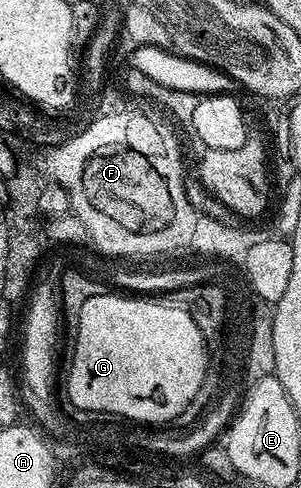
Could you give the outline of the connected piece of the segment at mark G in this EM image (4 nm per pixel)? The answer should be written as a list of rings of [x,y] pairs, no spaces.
[[[114,291],[106,294],[96,295],[88,299],[81,308],[80,314],[80,331],[76,335],[76,355],[72,359],[72,375],[66,377],[64,386],[65,391],[74,393],[74,401],[83,407],[94,407],[98,411],[100,408],[111,408],[118,413],[130,413],[134,415],[144,415],[148,417],[151,423],[157,421],[166,421],[162,423],[173,422],[175,418],[186,409],[191,408],[190,400],[197,398],[202,391],[203,386],[207,383],[208,370],[206,371],[206,345],[207,338],[202,336],[200,327],[194,322],[194,317],[186,309],[177,303],[165,305],[162,301],[145,301],[147,299],[142,295],[124,295],[126,297],[117,297]]]

